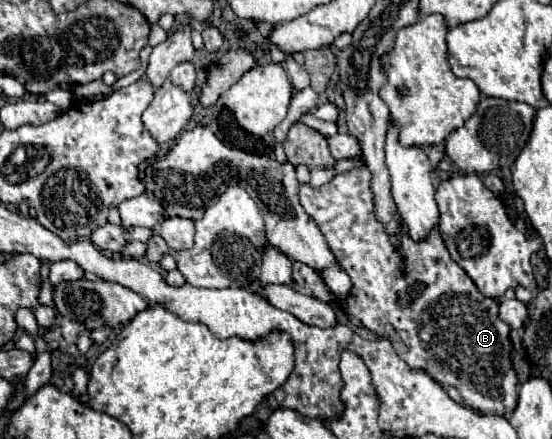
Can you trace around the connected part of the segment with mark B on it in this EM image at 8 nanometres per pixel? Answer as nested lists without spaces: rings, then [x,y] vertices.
[[[361,166],[337,174],[331,182],[319,188],[303,184],[299,190],[301,206],[315,220],[329,248],[337,256],[339,266],[353,280],[353,296],[341,302],[351,322],[365,326],[377,336],[387,336],[393,342],[397,354],[411,368],[423,368],[429,372],[429,376],[433,376],[433,380],[437,380],[459,404],[477,408],[479,412],[505,414],[513,410],[517,404],[517,378],[509,358],[509,326],[497,318],[497,302],[481,296],[473,280],[465,276],[465,270],[451,260],[439,230],[433,230],[425,242],[413,242],[409,236],[405,236],[403,246],[393,250],[383,224],[375,218],[369,182],[371,172],[367,166]]]

